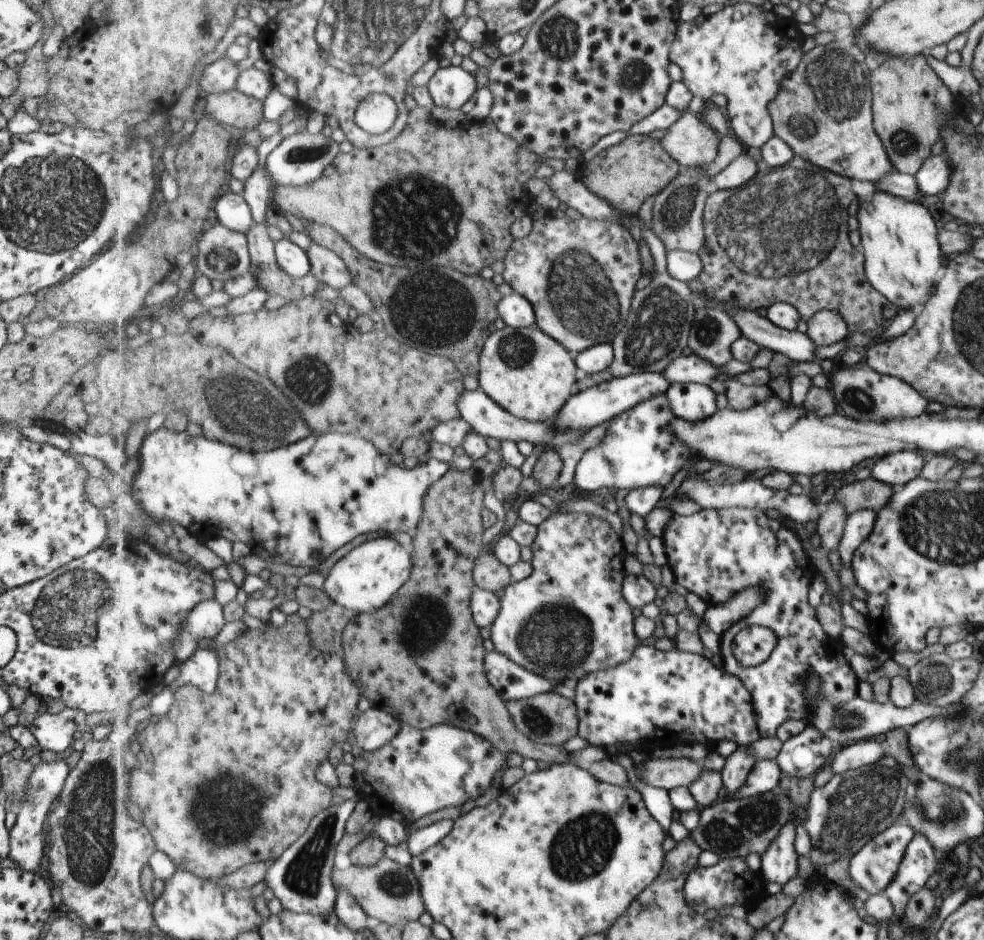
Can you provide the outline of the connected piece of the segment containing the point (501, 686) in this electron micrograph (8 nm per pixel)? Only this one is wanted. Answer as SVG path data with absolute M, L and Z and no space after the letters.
M497 650L486 654L485 663L486 675L490 683L498 689L506 702L531 699L551 692L559 684L565 683L528 671L527 668L520 667L514 660Z

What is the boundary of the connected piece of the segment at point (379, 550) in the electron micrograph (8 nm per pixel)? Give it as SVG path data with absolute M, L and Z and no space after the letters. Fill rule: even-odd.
M378 537L361 543L338 559L326 574L322 589L333 603L350 611L370 613L385 607L402 586L410 579L414 567L411 548L403 546L393 538Z

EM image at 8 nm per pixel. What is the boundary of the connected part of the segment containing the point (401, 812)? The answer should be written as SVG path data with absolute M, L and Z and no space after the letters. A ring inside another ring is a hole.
M402 724L402 730L398 732L397 738L391 743L387 743L385 747L379 748L378 751L364 751L359 755L353 762L353 766L356 770L356 786L355 790L360 796L361 800L365 800L370 804L372 812L379 817L386 818L391 817L392 819L402 822L406 826L413 825L418 820L421 820L427 815L438 813L440 810L465 804L467 800L477 800L489 786L493 783L493 778L497 774L497 770L502 768L505 770L507 762L507 754L502 750L494 747L494 744L487 740L485 737L467 729L462 729L457 725L435 725L435 728L418 729L410 724Z

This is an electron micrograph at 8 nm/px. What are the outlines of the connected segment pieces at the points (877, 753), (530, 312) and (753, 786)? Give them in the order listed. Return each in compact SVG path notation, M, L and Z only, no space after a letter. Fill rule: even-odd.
M873 739L859 740L839 749L833 756L829 768L831 768L833 775L838 775L845 770L855 770L857 767L881 762L883 756L879 744L873 741Z
M517 292L506 296L499 303L498 314L506 325L515 328L533 326L537 320L531 301Z
M759 759L741 791L737 791L727 801L746 799L747 797L762 795L773 790L779 784L781 771L779 764L772 759Z

